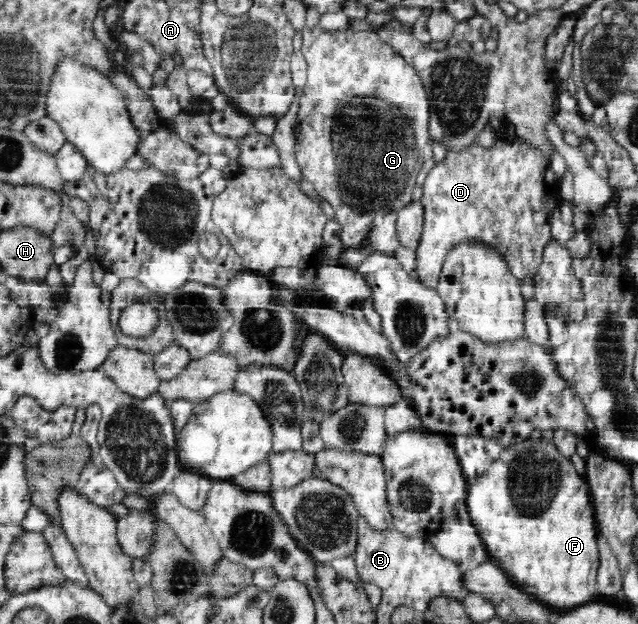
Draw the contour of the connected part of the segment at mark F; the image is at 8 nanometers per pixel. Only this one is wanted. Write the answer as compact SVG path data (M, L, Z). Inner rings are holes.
M527 438L521 443L517 443L505 447L499 458L494 460L485 474L482 474L473 480L473 484L469 486L469 494L467 494L467 510L471 514L471 521L473 522L483 545L485 546L489 560L499 566L502 571L511 579L513 584L522 590L525 594L531 596L539 603L557 608L571 608L571 606L581 607L581 604L589 602L593 598L593 594L597 593L597 576L599 568L599 554L597 554L596 544L596 520L594 519L594 510L589 496L589 489L584 478L579 477L568 457L563 456L553 443L547 443L543 438L536 441L531 441Z

